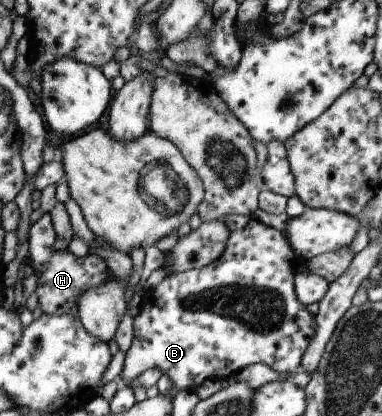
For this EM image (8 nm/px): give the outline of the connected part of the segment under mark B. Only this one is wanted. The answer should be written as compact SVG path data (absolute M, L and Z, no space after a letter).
M235 215L231 218L220 219L220 221L223 221L223 225L229 229L229 237L227 237L225 249L223 249L223 253L219 255L219 259L215 259L213 263L209 263L209 265L205 265L205 267L201 267L201 269L167 274L163 281L152 289L153 297L149 297L149 301L145 303L141 314L134 319L134 338L132 339L132 346L126 355L124 373L120 378L122 384L128 385L130 379L139 377L141 373L145 373L145 371L149 369L159 369L163 374L169 377L171 389L169 389L167 393L174 396L181 393L181 391L195 389L195 385L209 380L209 355L211 355L211 363L213 363L213 377L217 377L217 380L225 379L225 377L229 377L229 375L233 375L233 373L237 373L237 371L241 372L242 368L259 362L265 363L265 365L273 371L290 374L287 379L291 379L295 369L300 365L301 357L303 357L307 345L311 343L311 337L315 335L315 317L306 310L305 305L301 305L301 303L297 301L297 297L295 296L294 277L299 269L298 265L301 263L300 260L295 256L295 253L291 251L289 243L287 243L281 232L277 231L277 229L273 229L273 227L267 227L267 225L259 223L259 221L256 221L251 215Z

